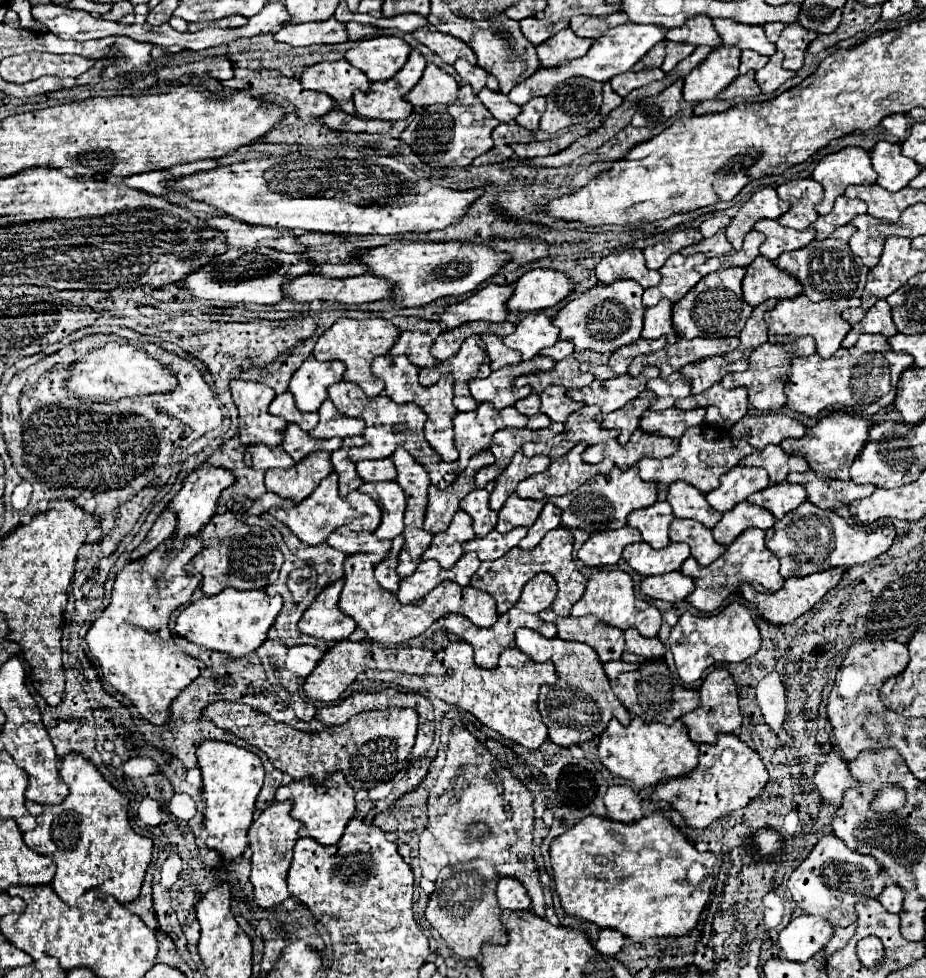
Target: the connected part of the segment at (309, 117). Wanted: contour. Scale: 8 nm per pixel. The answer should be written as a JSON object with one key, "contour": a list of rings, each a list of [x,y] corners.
{"contour":[[[288,80],[284,86],[284,98],[296,108],[298,120],[312,122],[322,116],[326,116],[330,110],[334,110],[334,100],[326,96],[324,92],[304,90],[298,80]]]}

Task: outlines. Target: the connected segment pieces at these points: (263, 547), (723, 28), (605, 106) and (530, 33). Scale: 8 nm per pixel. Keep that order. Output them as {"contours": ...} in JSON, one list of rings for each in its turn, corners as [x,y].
{"contours":[[[[232,510],[214,514],[210,522],[200,530],[202,550],[186,564],[188,574],[202,574],[202,592],[206,596],[218,594],[224,588],[236,590],[262,590],[278,578],[284,562],[282,552],[276,546],[274,530],[262,524],[246,524],[236,518]]],[[[716,18],[714,26],[722,38],[722,44],[726,44],[726,46],[734,46],[740,50],[748,48],[748,50],[760,52],[764,56],[772,56],[776,52],[776,46],[772,42],[768,42],[768,38],[764,36],[762,26],[742,24],[742,22],[724,20],[724,18]]],[[[606,82],[606,84],[604,84],[604,92],[602,92],[602,94],[604,94],[604,102],[602,102],[600,112],[606,116],[612,108],[616,108],[616,106],[622,102],[622,98],[620,98],[612,88],[610,88],[610,82]]],[[[524,18],[524,20],[520,20],[520,28],[522,28],[522,34],[534,44],[534,46],[538,46],[538,44],[542,44],[544,40],[548,40],[552,34],[556,34],[556,32],[560,32],[562,28],[566,28],[568,26],[568,20],[564,22],[564,20],[560,20],[560,22],[556,22],[556,24],[550,24],[550,26],[542,26],[536,18]]]]}

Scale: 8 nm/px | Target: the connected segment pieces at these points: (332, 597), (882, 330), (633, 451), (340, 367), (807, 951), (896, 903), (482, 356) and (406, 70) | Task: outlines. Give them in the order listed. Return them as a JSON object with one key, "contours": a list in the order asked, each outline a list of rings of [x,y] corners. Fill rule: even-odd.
{"contours":[[[[338,580],[330,586],[326,586],[316,596],[316,600],[308,606],[302,620],[298,622],[300,632],[320,638],[320,640],[338,642],[338,640],[346,640],[356,630],[354,620],[350,620],[350,616],[338,612],[340,590],[342,590],[342,582]]],[[[878,300],[878,304],[874,304],[866,314],[864,318],[852,326],[852,330],[848,332],[848,336],[844,338],[842,346],[844,348],[852,348],[856,344],[856,338],[864,332],[870,332],[870,334],[884,334],[884,336],[894,336],[898,330],[892,322],[892,316],[890,316],[890,306],[886,304],[886,300]]],[[[640,428],[632,434],[632,440],[626,446],[618,446],[618,444],[608,444],[604,448],[604,454],[608,458],[612,458],[618,466],[628,468],[632,464],[636,464],[638,460],[652,456],[652,458],[666,458],[672,456],[678,450],[678,444],[672,438],[666,436],[658,436],[658,434],[648,434],[642,432]]],[[[308,356],[304,364],[290,378],[290,392],[294,394],[300,412],[318,412],[320,404],[328,398],[328,388],[342,380],[344,370],[346,366],[342,362],[318,362],[314,356]]],[[[804,914],[796,916],[778,936],[780,944],[778,958],[792,962],[806,962],[820,952],[822,944],[826,944],[830,936],[832,936],[832,926],[826,924],[824,918],[804,916]]],[[[892,884],[892,886],[886,886],[882,890],[882,894],[878,896],[878,900],[882,902],[882,906],[892,912],[892,914],[898,914],[902,910],[902,900],[904,900],[904,892],[898,884]]],[[[472,334],[470,338],[466,338],[464,344],[460,346],[458,354],[452,360],[438,364],[434,368],[422,368],[420,370],[420,384],[432,386],[432,384],[436,384],[436,380],[440,380],[440,376],[444,372],[454,374],[454,406],[460,412],[474,410],[478,406],[478,402],[470,396],[468,380],[470,378],[484,378],[490,374],[490,360],[486,356],[484,342],[480,340],[480,336]]],[[[416,48],[410,52],[408,62],[404,64],[404,68],[392,78],[392,80],[384,80],[384,82],[372,82],[368,92],[354,92],[354,104],[356,104],[356,114],[366,118],[366,116],[374,116],[374,120],[404,120],[412,114],[412,104],[406,98],[406,94],[414,88],[414,84],[422,78],[422,72],[426,68],[426,56],[420,54]]]]}

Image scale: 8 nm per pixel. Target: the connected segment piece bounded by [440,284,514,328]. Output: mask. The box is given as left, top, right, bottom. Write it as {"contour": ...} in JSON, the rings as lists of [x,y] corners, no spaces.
{"contour":[[[488,284],[486,288],[472,294],[468,300],[450,304],[440,314],[440,322],[454,328],[464,322],[484,320],[484,322],[504,322],[506,320],[506,300],[512,296],[512,284]]]}

